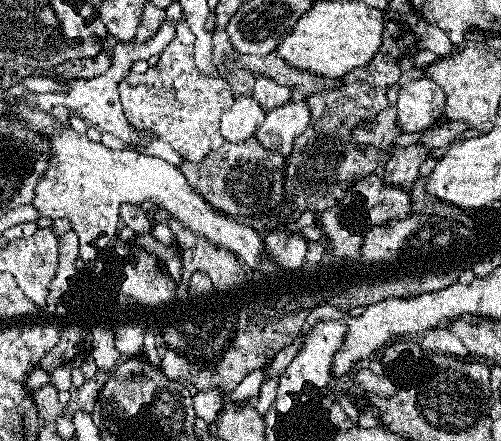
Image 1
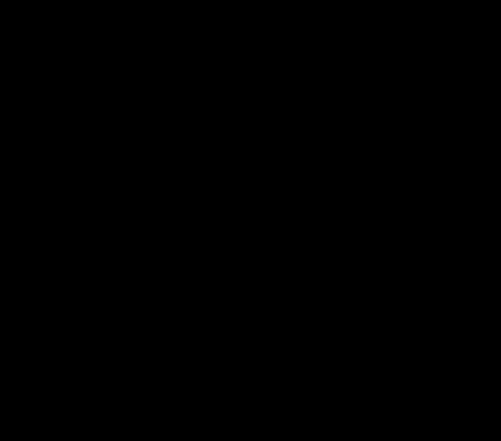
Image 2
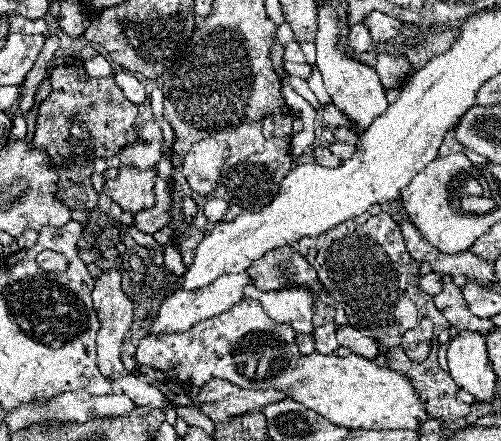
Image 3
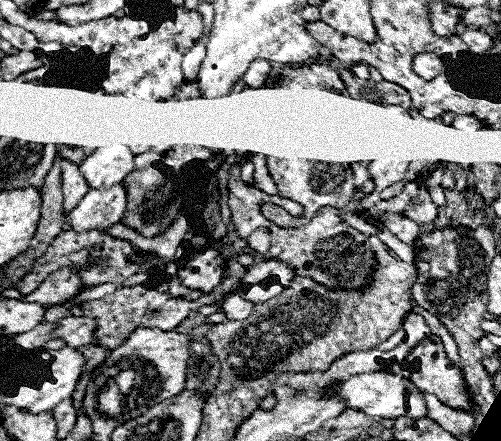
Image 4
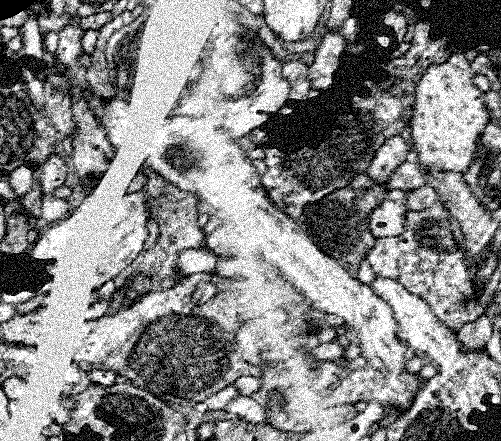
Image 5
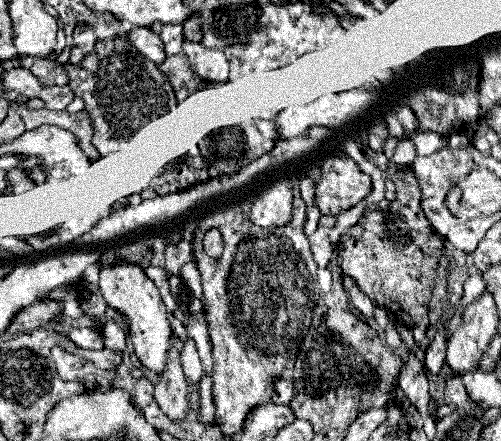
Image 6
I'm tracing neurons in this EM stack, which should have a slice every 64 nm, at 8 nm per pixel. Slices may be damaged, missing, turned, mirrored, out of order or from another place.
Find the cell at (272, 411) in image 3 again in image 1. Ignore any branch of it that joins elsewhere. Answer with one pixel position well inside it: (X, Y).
(260, 25)

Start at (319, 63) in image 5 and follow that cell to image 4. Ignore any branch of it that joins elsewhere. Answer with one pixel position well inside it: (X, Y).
(78, 330)

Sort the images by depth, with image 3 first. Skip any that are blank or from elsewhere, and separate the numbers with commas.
3, 6, 5, 1, 4

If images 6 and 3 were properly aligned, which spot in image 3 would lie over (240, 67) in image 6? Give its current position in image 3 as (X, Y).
(254, 312)

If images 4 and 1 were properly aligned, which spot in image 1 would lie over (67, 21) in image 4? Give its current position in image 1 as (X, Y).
(177, 24)

